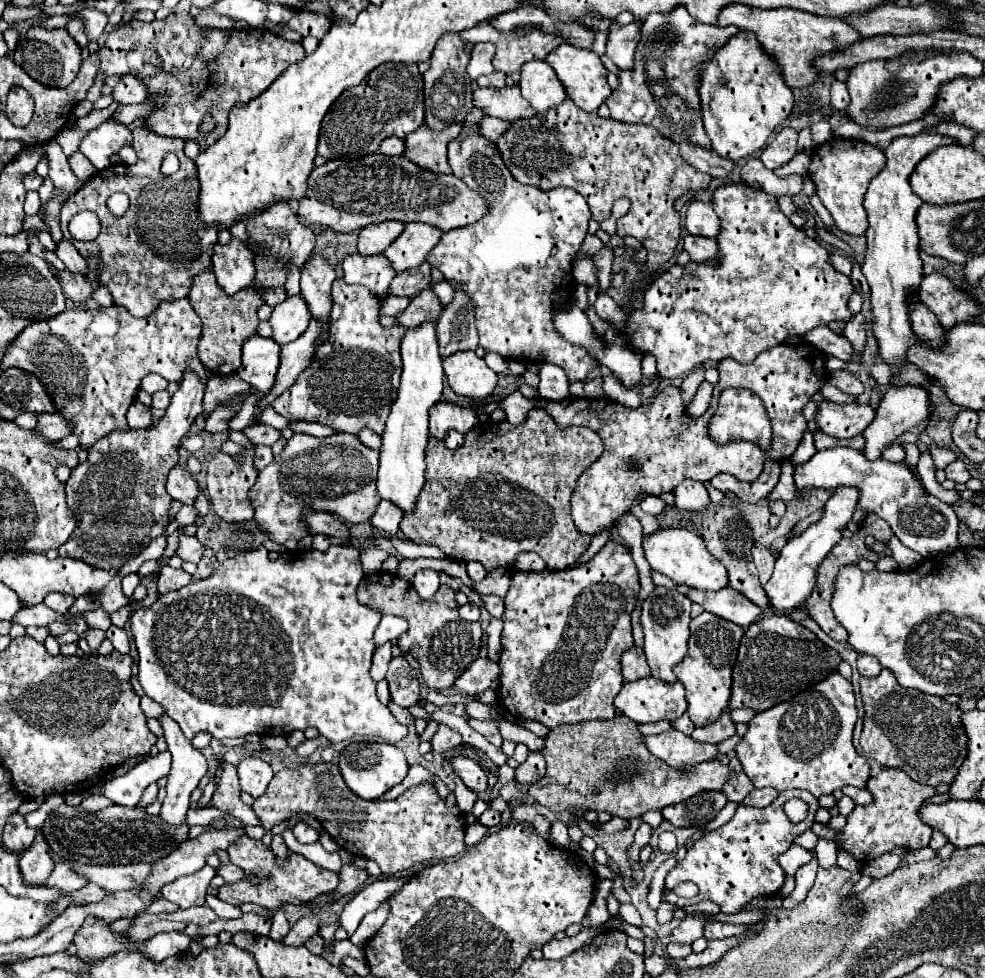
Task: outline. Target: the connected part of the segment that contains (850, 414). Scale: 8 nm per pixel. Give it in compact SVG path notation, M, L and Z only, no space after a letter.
M821 400L817 412L817 426L827 436L853 438L863 434L863 430L873 422L875 410L865 404L835 404Z

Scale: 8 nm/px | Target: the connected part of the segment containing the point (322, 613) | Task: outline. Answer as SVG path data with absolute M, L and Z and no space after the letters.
M333 544L329 550L319 552L319 550L285 550L279 554L277 560L269 558L269 552L261 546L253 552L241 552L235 558L225 560L209 578L191 582L183 586L181 590L163 594L155 600L155 604L147 610L137 608L131 612L131 632L139 650L139 682L149 698L159 702L165 710L167 716L173 718L183 734L191 740L197 732L211 732L213 738L239 738L247 734L291 734L295 730L305 730L305 728L317 728L321 736L325 736L331 742L343 742L353 736L379 736L383 740L399 742L407 736L407 726L399 724L393 714L389 712L387 706L383 706L377 700L375 694L375 680L369 676L371 668L371 656L375 652L375 642L373 642L373 632L381 620L381 612L369 606L359 604L357 600L357 586L363 580L363 570L359 564L359 550L353 546L339 546Z

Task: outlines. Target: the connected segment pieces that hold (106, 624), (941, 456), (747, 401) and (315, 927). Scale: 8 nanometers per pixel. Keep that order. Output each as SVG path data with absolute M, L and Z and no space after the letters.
M102 608L90 612L84 612L83 617L90 627L99 628L104 632L106 632L111 626L110 615Z
M931 444L929 452L931 456L933 456L933 460L935 460L935 466L937 466L937 469L940 470L944 470L947 465L957 460L957 454L955 454L953 450L945 448L945 446L937 446L937 444Z
M745 388L723 390L721 398L719 398L717 412L711 420L711 438L719 440L721 444L731 442L731 440L739 440L739 438L757 440L757 444L763 446L763 450L767 450L767 444L771 444L771 426L769 426L767 410L765 410L761 398Z
M309 914L309 916L303 916L301 920L297 920L293 926L291 926L291 930L289 930L289 934L283 938L283 942L287 944L287 946L303 946L313 934L317 934L319 932L319 916L317 914Z

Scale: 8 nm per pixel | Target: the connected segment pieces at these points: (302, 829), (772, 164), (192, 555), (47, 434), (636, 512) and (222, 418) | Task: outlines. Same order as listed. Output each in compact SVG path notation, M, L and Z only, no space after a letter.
M297 824L297 826L293 828L293 834L295 834L295 838L297 838L299 844L313 844L313 842L317 842L317 838L319 838L319 832L313 830L313 828L307 826L307 824Z
M783 128L767 148L761 152L761 162L765 168L775 170L787 164L797 154L797 132L791 128Z
M181 534L179 536L179 548L175 552L183 562L199 562L203 556L203 546L199 544L199 540L195 536L189 534Z
M41 414L37 418L35 434L41 434L47 440L61 440L67 434L71 434L71 428L59 414Z
M646 494L637 495L630 509L630 513L637 517L642 525L643 537L652 534L659 528L655 517L643 512L643 510L641 510L640 506L638 505L645 497Z
M217 406L215 412L211 412L211 416L207 418L205 430L207 430L207 432L213 432L213 434L225 432L225 430L229 428L229 420L231 420L235 414L237 414L237 412L235 412L231 406Z

